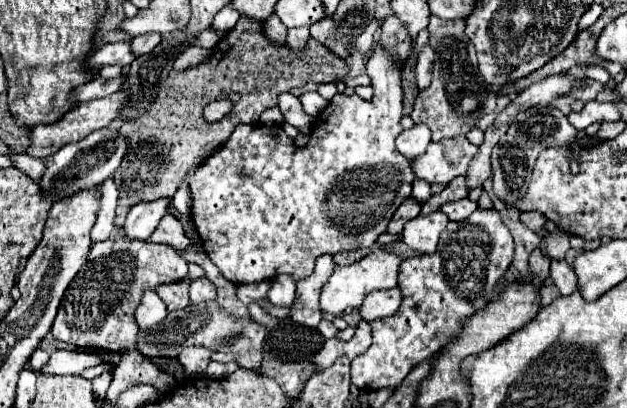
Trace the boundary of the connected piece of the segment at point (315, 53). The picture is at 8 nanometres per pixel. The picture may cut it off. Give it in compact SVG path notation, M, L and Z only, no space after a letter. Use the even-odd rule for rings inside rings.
M241 17L237 21L237 25L223 37L223 41L219 41L211 49L211 55L203 63L189 67L185 71L171 71L167 81L161 85L159 97L153 103L153 107L139 119L131 119L121 125L119 133L129 143L127 143L127 153L125 153L119 169L115 171L115 185L119 189L115 225L123 227L123 217L127 215L127 209L139 201L155 201L155 199L163 199L163 197L173 199L175 191L179 189L179 183L189 175L191 169L197 169L201 165L201 161L205 161L223 141L227 141L227 137L233 133L233 129L239 123L257 123L263 111L277 107L281 93L287 93L293 87L301 87L309 81L313 81L317 85L337 83L347 75L347 71L349 71L349 67L345 65L345 61L339 59L337 55L333 55L321 41L309 39L305 55L297 57L285 45L275 45L275 43L267 41L261 33L261 21L247 21L247 17ZM221 97L231 99L231 103L233 103L231 111L221 121L213 121L213 123L203 121L205 119L203 109Z

